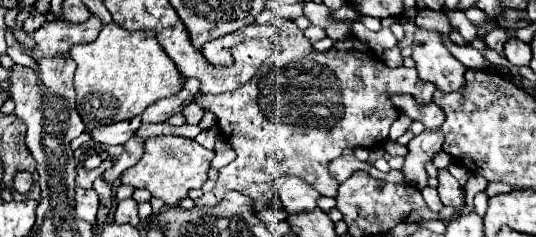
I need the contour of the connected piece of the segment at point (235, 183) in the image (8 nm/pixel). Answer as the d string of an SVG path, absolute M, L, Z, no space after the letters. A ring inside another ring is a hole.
M273 17L265 25L253 25L213 39L201 51L217 67L231 65L229 49L247 37L271 37L269 41L275 45L273 55L263 61L249 85L233 93L203 95L195 101L199 107L215 113L223 135L237 153L237 159L219 171L217 187L195 201L197 207L217 205L227 191L239 191L253 201L253 211L267 209L271 205L271 183L281 175L301 177L317 187L321 195L335 197L339 183L329 175L329 163L343 149L371 149L389 137L389 127L397 119L397 107L389 101L387 93L411 94L421 104L429 103L435 93L435 85L421 81L417 69L389 69L359 39L335 41L329 51L317 53L299 27L283 17ZM315 105L325 105L325 129L331 131L329 137L321 137L321 131L317 133L317 153Z

